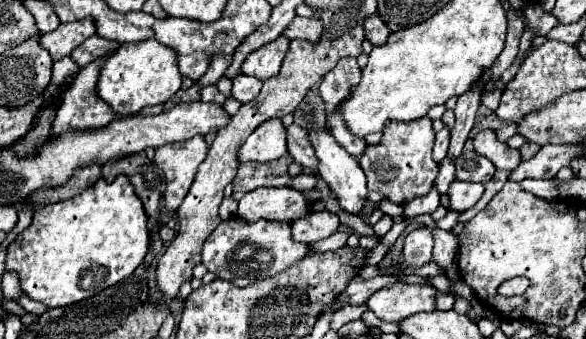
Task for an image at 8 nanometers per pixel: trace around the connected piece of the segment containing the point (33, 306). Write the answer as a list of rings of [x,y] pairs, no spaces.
[[[24,294],[20,300],[18,300],[18,304],[20,304],[20,306],[22,306],[26,312],[30,312],[30,314],[38,314],[38,316],[40,316],[44,310],[48,310],[48,306],[42,306],[40,302],[30,300],[26,294]]]

